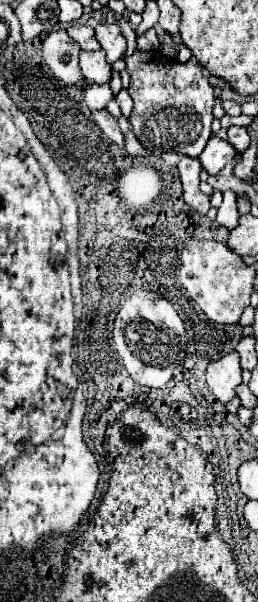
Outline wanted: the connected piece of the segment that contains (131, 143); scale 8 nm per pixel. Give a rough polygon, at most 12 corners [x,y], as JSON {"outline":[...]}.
{"outline":[[125,132],[125,152],[143,158],[147,150],[133,132]]}

